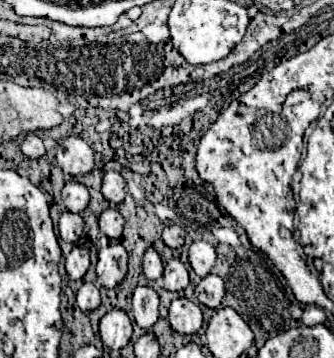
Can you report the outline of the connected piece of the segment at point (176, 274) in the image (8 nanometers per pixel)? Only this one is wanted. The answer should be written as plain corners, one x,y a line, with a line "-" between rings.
170,258
164,266
164,276
162,276
162,282
160,282
166,290
172,290
172,292
182,292
190,280
188,280
188,270
184,268
184,264
178,260
178,258

